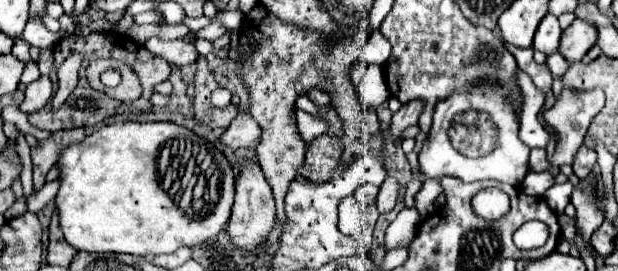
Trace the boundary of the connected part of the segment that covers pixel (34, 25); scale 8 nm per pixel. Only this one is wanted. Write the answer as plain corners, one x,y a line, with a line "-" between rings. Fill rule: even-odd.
34,16
34,18
30,18
30,22
26,24
22,38
24,38
28,44
32,44
32,46
50,48
50,46
54,46
54,44
60,40
60,34
50,32
50,30
44,26
42,18
40,18
40,16

